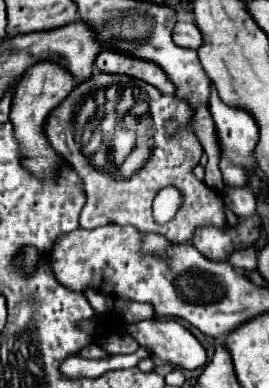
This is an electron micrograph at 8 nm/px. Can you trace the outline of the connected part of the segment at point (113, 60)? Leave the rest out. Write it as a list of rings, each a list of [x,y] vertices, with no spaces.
[[[102,50],[96,58],[96,68],[100,72],[126,74],[156,86],[162,94],[174,94],[174,84],[170,84],[170,78],[166,78],[162,68],[154,62],[144,62],[142,58],[134,58],[128,54],[114,54],[114,50]]]

